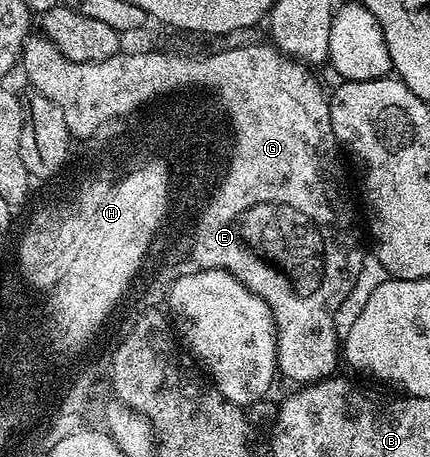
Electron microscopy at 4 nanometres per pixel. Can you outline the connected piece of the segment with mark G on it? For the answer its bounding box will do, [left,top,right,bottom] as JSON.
[19,33,363,385]

